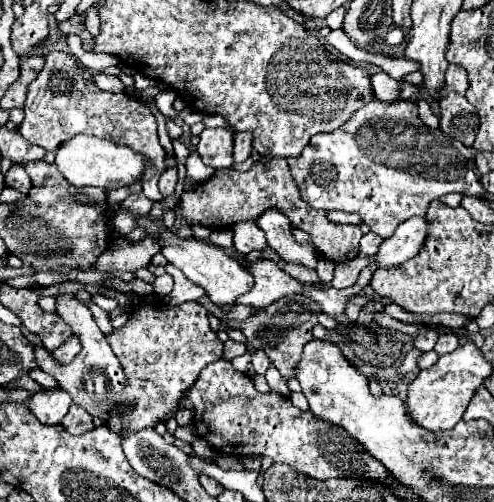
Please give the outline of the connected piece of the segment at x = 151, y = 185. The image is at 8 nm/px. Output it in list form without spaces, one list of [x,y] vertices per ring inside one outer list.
[[[49,52],[47,62],[39,76],[29,84],[29,94],[25,102],[25,118],[21,122],[21,136],[31,144],[45,150],[57,150],[57,146],[77,134],[91,134],[105,140],[115,140],[115,144],[127,144],[135,152],[143,154],[147,162],[147,172],[143,172],[143,194],[149,200],[159,201],[163,196],[157,188],[159,176],[167,170],[165,150],[159,144],[157,120],[151,110],[135,96],[103,92],[95,86],[93,72],[77,64],[71,54]]]

